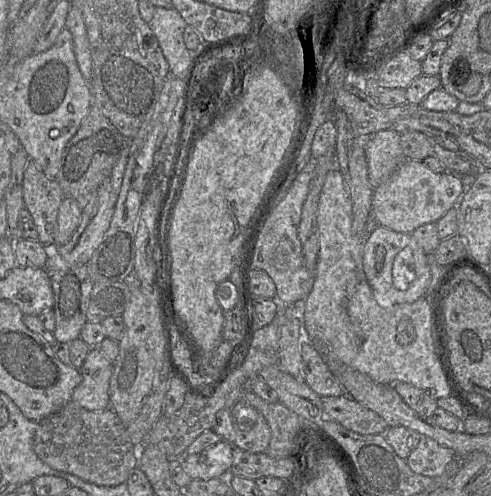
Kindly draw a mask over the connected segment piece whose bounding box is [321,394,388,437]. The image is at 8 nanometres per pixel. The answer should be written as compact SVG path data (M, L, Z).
M347 394L323 396L321 400L324 412L346 429L362 435L382 434L385 437L388 426L383 418Z

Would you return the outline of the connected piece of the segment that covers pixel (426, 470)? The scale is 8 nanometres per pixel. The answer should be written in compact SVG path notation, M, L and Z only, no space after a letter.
M421 436L417 447L406 459L410 469L430 478L442 475L454 457L454 452L435 440Z

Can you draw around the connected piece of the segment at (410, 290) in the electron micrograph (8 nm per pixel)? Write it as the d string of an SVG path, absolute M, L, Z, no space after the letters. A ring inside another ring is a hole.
M382 225L375 227L364 245L363 267L377 303L384 308L413 303L428 293L431 271L427 253L412 234L396 232Z

